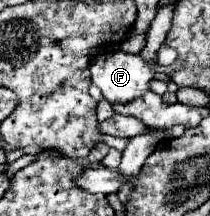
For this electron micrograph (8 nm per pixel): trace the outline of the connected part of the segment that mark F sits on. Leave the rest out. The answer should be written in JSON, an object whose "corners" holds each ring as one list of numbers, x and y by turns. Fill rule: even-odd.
{"corners":[[120,50,104,54,90,64,90,82,100,88,110,104,126,104,140,98,152,78,152,68,140,56]]}

